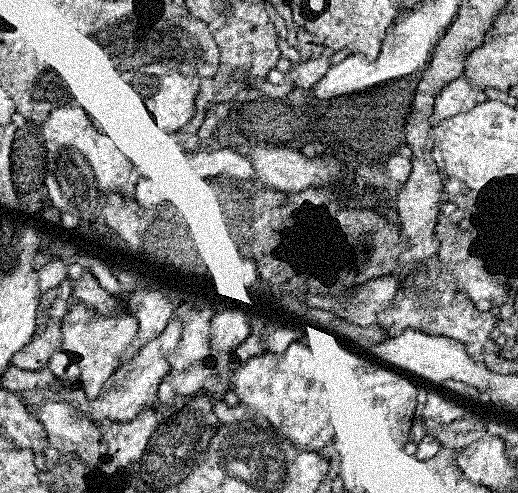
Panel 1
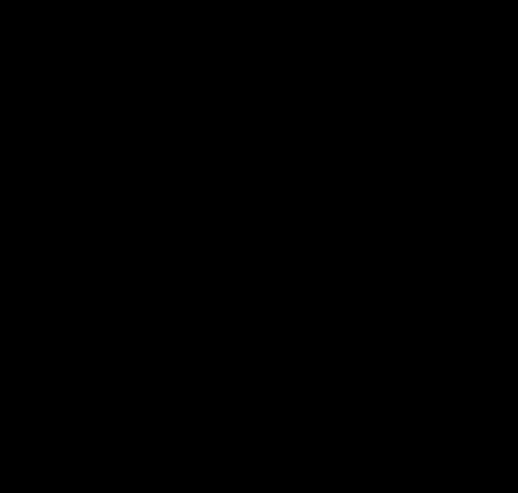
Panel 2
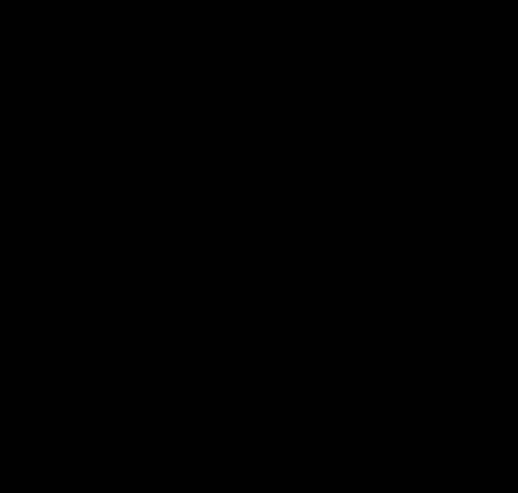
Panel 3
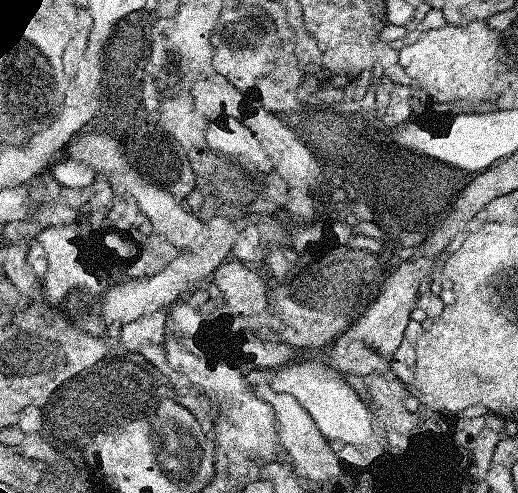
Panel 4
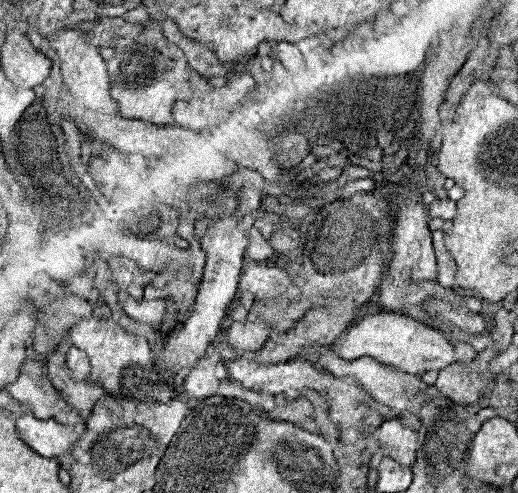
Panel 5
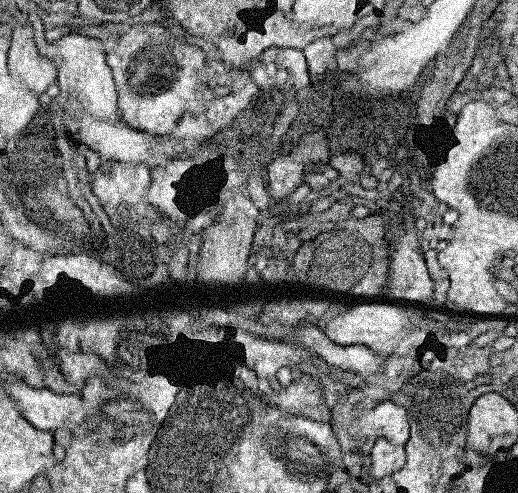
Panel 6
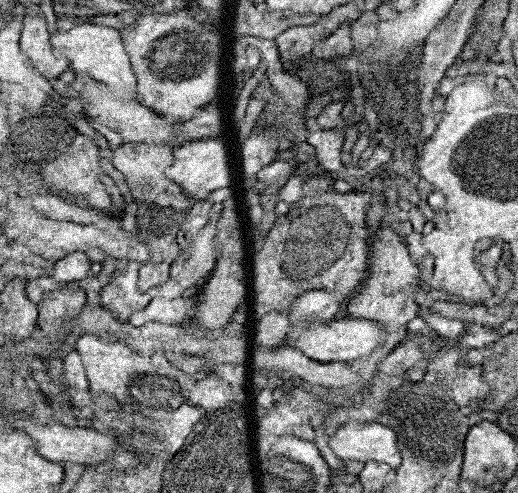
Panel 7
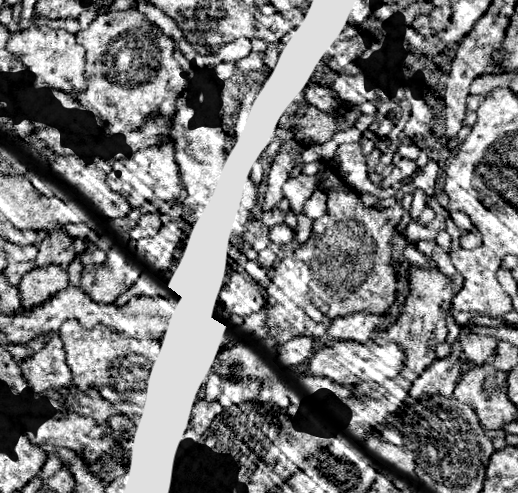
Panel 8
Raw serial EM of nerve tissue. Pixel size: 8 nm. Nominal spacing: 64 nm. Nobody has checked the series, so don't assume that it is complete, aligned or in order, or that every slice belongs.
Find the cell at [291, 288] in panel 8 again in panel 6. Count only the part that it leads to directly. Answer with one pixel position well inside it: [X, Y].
[344, 268]

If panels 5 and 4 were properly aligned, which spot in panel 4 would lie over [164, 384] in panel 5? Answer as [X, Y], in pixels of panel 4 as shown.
[102, 320]

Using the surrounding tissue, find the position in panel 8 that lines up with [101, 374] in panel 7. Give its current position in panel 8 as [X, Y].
[82, 358]

